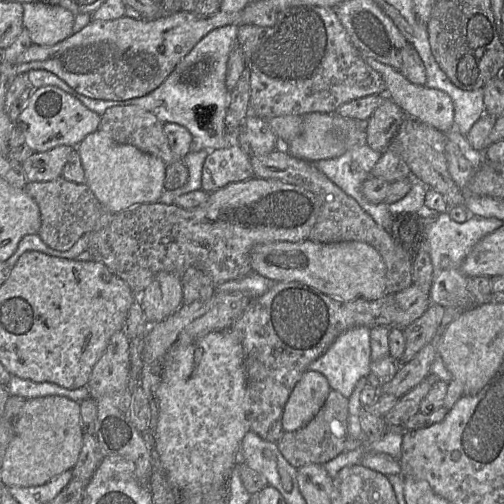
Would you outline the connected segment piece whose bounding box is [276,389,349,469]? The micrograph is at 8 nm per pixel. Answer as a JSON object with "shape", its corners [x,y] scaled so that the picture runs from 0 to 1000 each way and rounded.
{"shape":[[[655,774],[653,784],[627,821],[603,847],[560,861],[548,883],[562,907],[587,931],[611,921],[643,921],[685,895],[690,845],[690,790]]]}

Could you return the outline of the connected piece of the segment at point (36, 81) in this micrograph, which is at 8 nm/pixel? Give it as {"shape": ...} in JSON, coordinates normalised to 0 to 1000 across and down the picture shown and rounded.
{"shape":[[[448,50],[417,62],[405,71],[383,97],[367,109],[347,131],[345,139],[327,157],[327,161],[310,177],[288,190],[260,194],[254,198],[198,198],[171,192],[153,185],[131,163],[119,157],[113,149],[85,137],[60,139],[52,145],[58,169],[67,177],[87,171],[111,171],[131,185],[153,194],[165,208],[181,220],[202,232],[206,222],[226,210],[276,210],[306,226],[323,246],[331,242],[351,244],[365,250],[381,268],[387,292],[401,292],[411,298],[427,298],[437,294],[452,294],[472,286],[472,256],[452,256],[446,250],[446,228],[454,208],[456,181],[448,173],[448,137],[454,109],[466,87],[470,85],[472,50]]]}

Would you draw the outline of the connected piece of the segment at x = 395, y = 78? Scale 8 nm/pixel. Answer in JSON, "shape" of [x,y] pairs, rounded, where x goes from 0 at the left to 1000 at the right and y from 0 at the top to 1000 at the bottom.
{"shape":[[[720,105],[716,109],[734,133],[754,147],[764,165],[766,188],[802,220],[808,232],[839,242],[881,266],[903,258],[901,212],[895,194],[885,185],[843,169],[819,167],[792,139]]]}

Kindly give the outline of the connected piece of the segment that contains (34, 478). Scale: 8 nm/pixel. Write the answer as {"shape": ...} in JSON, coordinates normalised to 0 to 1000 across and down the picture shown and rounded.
{"shape":[[[125,786],[52,792],[34,823],[28,867],[10,899],[2,956],[12,966],[79,964],[143,933],[161,897],[165,861],[157,798]]]}

